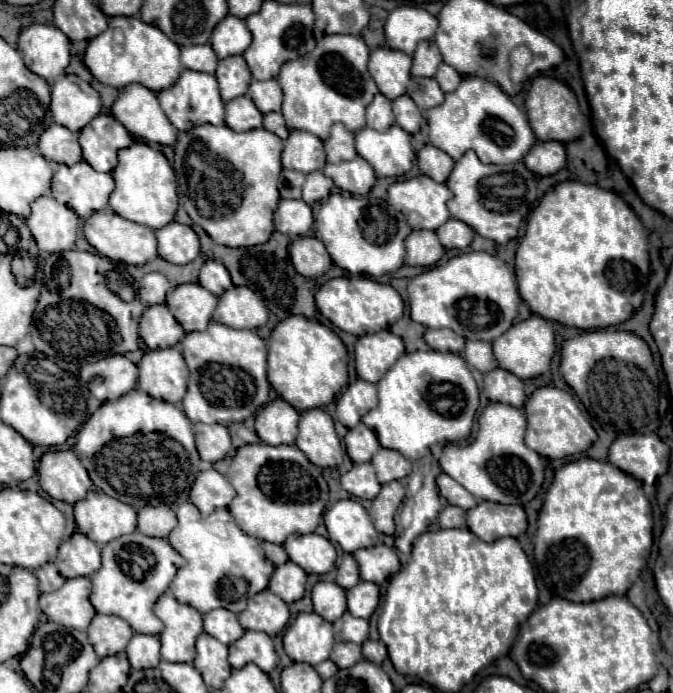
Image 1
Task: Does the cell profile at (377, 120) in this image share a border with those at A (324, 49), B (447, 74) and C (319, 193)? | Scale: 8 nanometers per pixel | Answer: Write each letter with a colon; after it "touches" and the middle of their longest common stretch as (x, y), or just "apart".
A: touches (366, 109)
B: apart
C: apart

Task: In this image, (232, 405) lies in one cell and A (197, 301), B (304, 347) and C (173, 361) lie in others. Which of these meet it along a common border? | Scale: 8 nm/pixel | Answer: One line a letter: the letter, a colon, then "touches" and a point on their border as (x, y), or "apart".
A: touches (201, 330)
B: touches (266, 364)
C: touches (188, 373)

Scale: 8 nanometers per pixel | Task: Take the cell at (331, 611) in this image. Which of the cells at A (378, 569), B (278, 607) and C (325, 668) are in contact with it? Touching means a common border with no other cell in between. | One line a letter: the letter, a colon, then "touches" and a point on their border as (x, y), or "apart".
A: apart
B: apart
C: apart

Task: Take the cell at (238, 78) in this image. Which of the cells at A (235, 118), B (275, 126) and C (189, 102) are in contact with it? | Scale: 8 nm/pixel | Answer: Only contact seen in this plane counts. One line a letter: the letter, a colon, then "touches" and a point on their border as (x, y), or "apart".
A: touches (235, 97)
B: apart
C: touches (219, 89)

